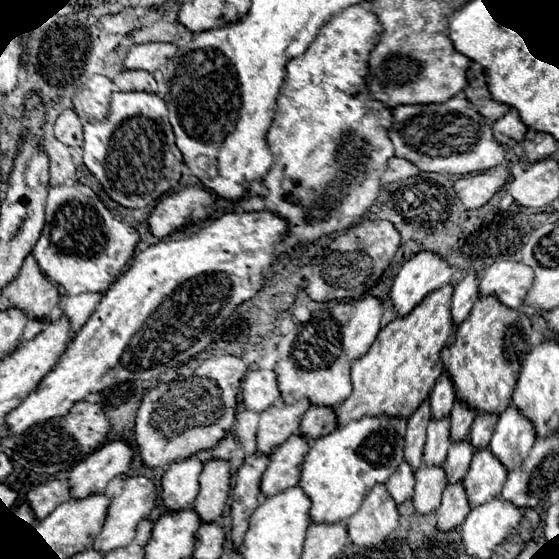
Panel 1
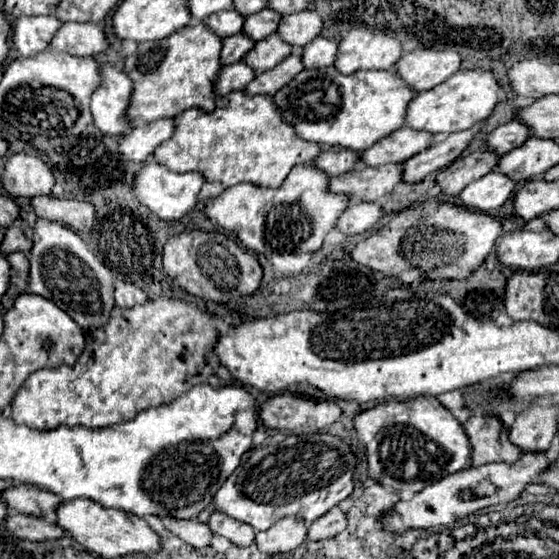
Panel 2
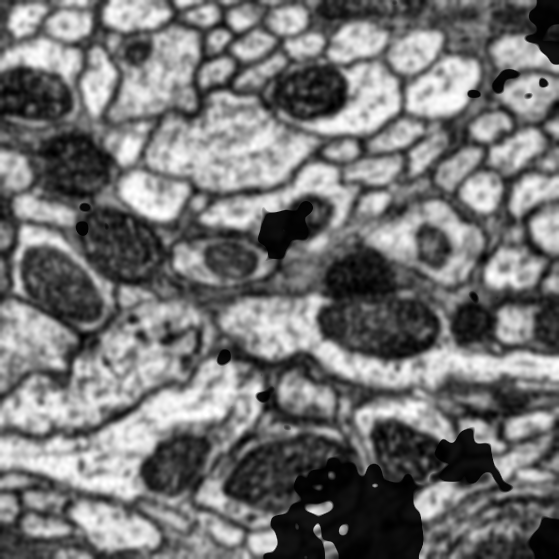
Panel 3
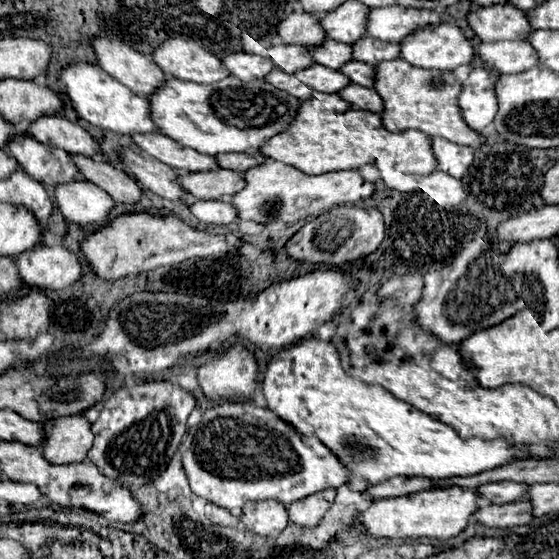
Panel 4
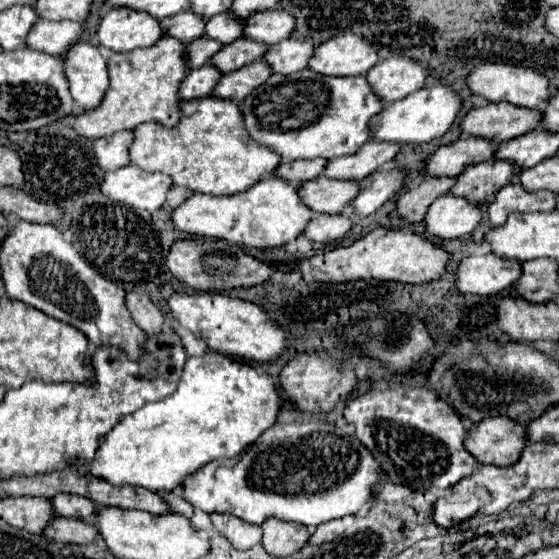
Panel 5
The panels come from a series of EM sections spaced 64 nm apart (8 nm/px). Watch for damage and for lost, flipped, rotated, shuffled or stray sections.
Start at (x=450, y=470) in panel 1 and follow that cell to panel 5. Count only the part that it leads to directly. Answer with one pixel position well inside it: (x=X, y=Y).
(x=226, y=28)

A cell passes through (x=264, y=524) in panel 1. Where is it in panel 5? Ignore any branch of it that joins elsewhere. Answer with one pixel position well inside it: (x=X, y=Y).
(x=427, y=115)

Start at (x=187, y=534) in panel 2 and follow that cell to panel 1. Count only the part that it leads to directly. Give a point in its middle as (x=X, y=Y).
(x=148, y=56)

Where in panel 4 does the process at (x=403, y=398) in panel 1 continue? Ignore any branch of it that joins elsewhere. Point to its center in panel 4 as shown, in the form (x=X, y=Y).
(x=334, y=136)

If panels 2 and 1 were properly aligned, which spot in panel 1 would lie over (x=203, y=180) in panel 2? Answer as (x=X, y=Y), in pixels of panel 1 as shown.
(x=407, y=302)

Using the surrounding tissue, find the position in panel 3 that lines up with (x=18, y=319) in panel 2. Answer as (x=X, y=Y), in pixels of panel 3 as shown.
(x=5, y=323)

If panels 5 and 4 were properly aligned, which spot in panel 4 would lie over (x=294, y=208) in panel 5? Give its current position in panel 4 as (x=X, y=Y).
(x=262, y=192)

